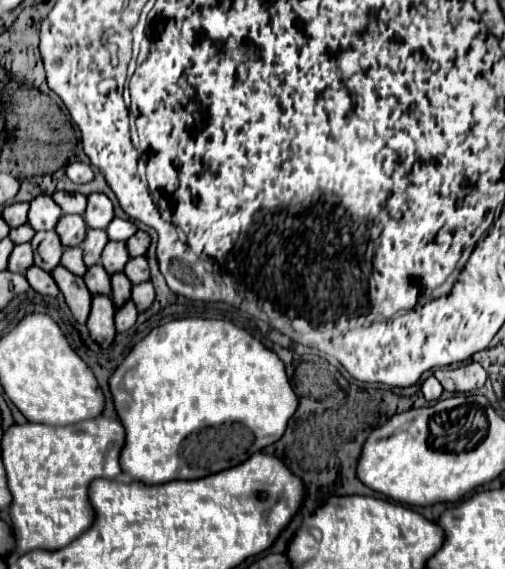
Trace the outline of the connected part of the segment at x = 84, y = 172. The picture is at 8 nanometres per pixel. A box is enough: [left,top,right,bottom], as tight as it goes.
[66,163,94,183]

